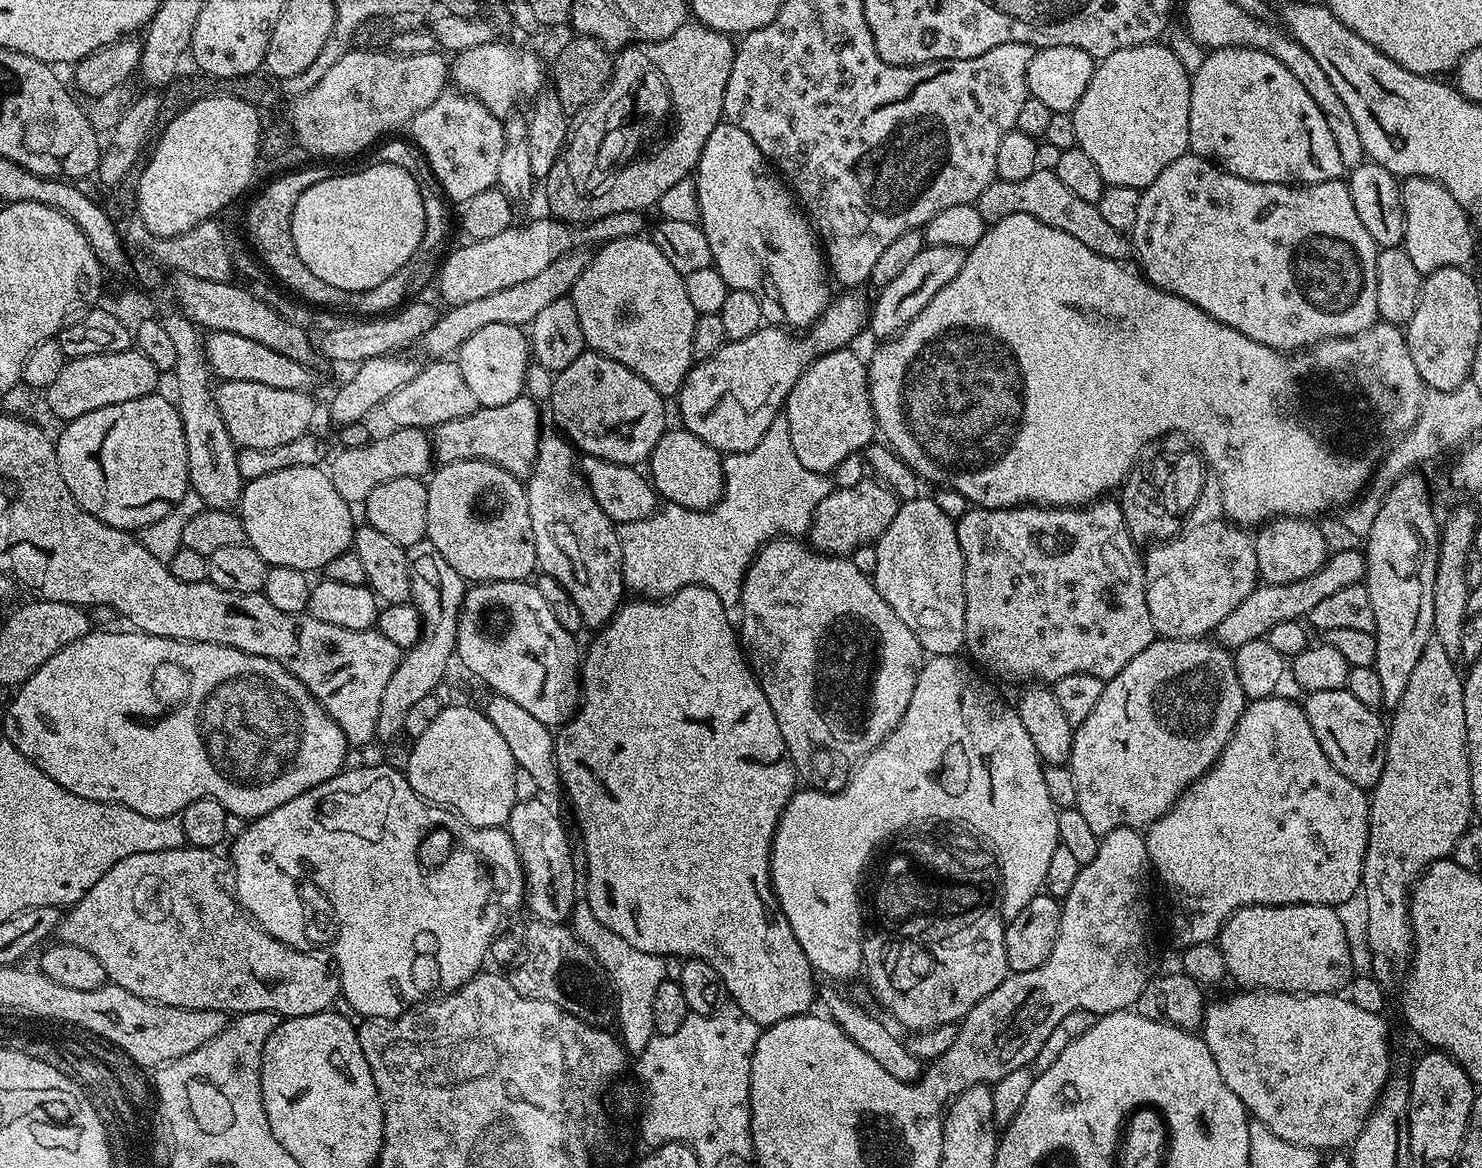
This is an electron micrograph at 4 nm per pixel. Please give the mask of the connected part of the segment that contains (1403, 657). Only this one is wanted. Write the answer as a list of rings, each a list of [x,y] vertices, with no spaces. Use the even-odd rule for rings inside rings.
[[[1409,470],[1401,474],[1394,482],[1393,488],[1386,494],[1381,503],[1378,516],[1366,537],[1362,551],[1366,570],[1362,583],[1370,594],[1370,606],[1374,606],[1374,626],[1376,649],[1374,650],[1374,667],[1378,674],[1378,683],[1382,685],[1384,708],[1394,710],[1402,702],[1402,694],[1406,694],[1406,685],[1410,682],[1410,674],[1414,674],[1414,666],[1418,666],[1418,658],[1422,658],[1422,650],[1426,650],[1434,633],[1434,582],[1436,567],[1440,557],[1441,521],[1436,521],[1436,512],[1432,509],[1432,496],[1428,493],[1428,484],[1420,470]]]

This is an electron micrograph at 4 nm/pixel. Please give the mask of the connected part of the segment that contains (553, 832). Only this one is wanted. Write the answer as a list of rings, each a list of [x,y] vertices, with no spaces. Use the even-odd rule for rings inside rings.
[[[547,799],[517,800],[510,810],[506,825],[508,837],[514,842],[524,871],[526,908],[535,919],[551,924],[563,924],[578,901],[576,894],[576,864],[572,861],[572,844],[560,816],[547,804]]]

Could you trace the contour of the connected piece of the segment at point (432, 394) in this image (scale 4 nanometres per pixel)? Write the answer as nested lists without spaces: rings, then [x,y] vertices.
[[[436,358],[425,363],[406,386],[398,386],[390,398],[382,405],[382,413],[389,420],[389,425],[397,428],[423,428],[431,430],[442,422],[451,422],[454,418],[466,418],[477,408],[474,394],[470,386],[466,386],[466,378],[462,378],[459,363],[452,358]]]

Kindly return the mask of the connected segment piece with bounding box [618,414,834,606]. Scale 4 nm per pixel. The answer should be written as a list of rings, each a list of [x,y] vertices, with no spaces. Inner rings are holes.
[[[782,414],[770,422],[770,430],[762,434],[762,442],[754,450],[734,452],[724,466],[724,495],[706,512],[690,510],[677,504],[665,503],[650,518],[619,525],[620,548],[624,552],[624,582],[644,598],[667,598],[691,584],[700,584],[718,594],[720,604],[736,606],[740,603],[744,576],[756,553],[777,537],[800,538],[812,525],[812,515],[824,498],[834,491],[827,475],[806,470],[794,454],[790,442],[790,422]]]

